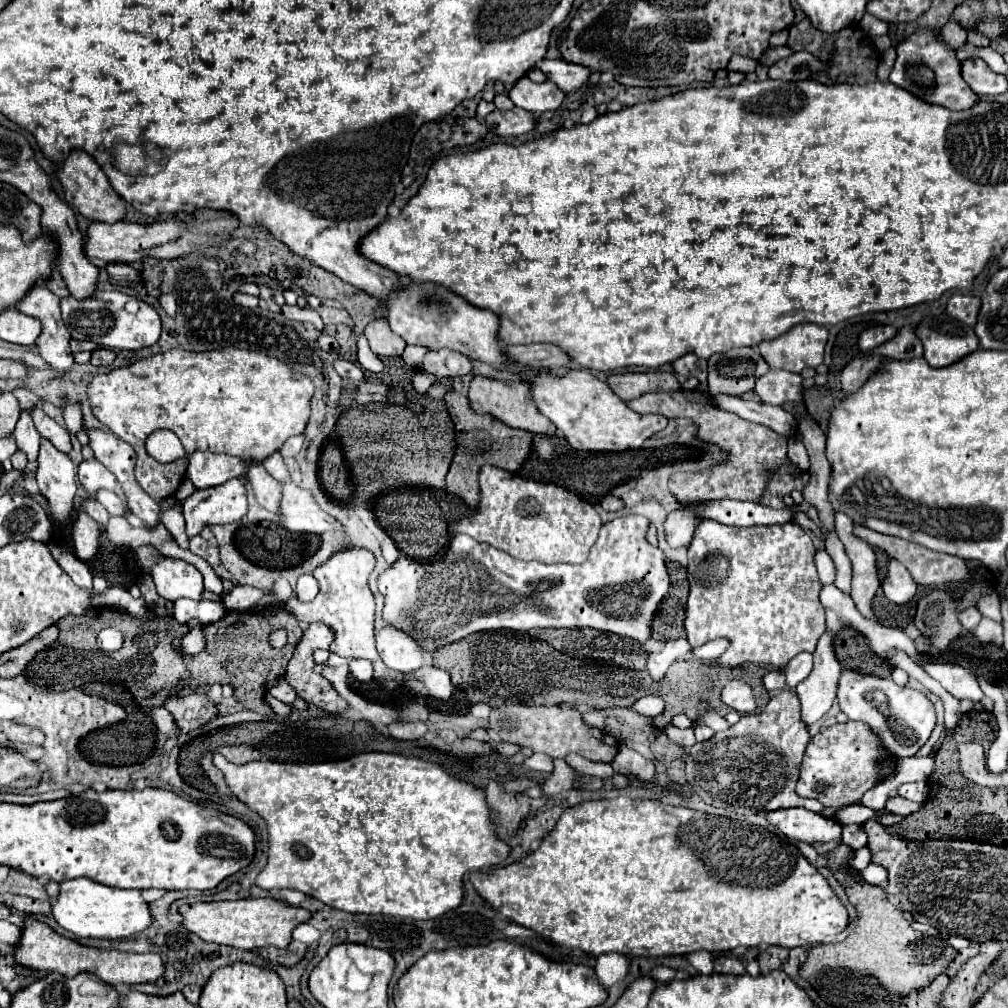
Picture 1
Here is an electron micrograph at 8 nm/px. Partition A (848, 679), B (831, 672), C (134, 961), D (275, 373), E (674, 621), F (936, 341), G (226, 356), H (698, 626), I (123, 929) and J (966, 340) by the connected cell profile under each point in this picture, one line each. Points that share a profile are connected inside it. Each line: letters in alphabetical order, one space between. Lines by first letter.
A
B
C
D G
E
F J
H
I

